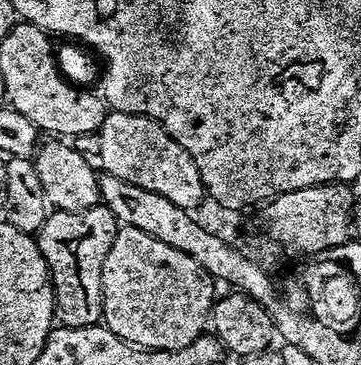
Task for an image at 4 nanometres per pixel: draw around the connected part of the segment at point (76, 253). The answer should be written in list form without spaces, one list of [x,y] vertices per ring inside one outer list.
[[[102,203],[90,210],[77,212],[49,211],[46,222],[34,239],[42,258],[46,258],[48,273],[52,276],[52,293],[56,299],[57,325],[66,328],[101,323],[104,314],[102,302],[102,262],[116,237],[117,222],[114,214]]]

